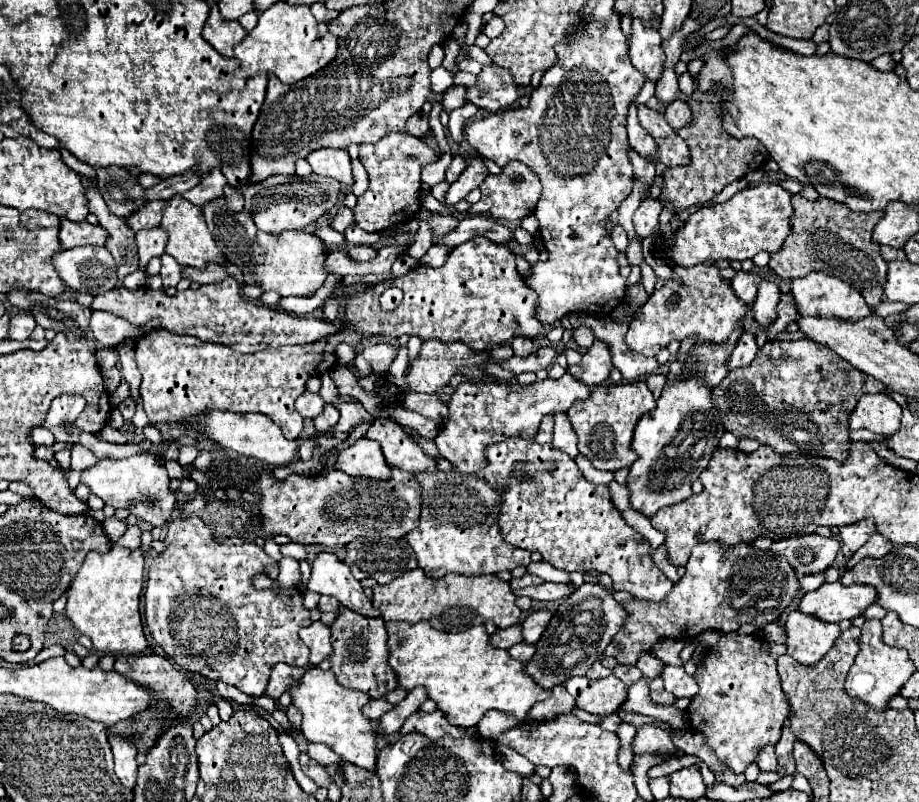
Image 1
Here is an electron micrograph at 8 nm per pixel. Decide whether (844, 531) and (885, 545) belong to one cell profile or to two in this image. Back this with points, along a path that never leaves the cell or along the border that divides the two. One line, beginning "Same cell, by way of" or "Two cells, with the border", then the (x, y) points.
Two cells, with the border (849, 558), (873, 534), (877, 533)

